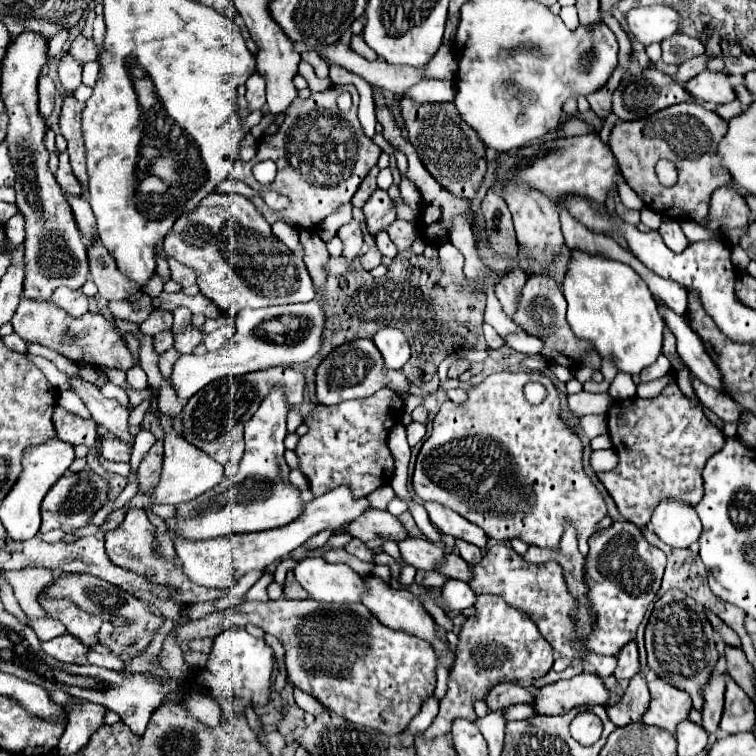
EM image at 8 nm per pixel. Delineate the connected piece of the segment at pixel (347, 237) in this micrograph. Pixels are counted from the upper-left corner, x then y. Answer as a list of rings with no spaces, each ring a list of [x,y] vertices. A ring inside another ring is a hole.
[[[355,211],[351,223],[343,225],[337,233],[343,241],[343,255],[347,259],[355,259],[363,247],[363,227],[365,227],[363,219],[365,219],[363,211]]]

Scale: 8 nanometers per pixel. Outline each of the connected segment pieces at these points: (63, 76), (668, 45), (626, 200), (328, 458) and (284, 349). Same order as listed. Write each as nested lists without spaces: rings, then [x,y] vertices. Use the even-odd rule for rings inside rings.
[[[71,55],[61,57],[59,81],[67,93],[75,93],[75,89],[81,85],[81,65]]]
[[[675,33],[673,37],[663,39],[661,47],[663,47],[661,61],[669,63],[669,65],[681,65],[683,61],[687,61],[691,57],[697,57],[697,55],[705,53],[703,45],[697,39],[691,39],[683,33]]]
[[[618,169],[619,179],[617,179],[617,191],[619,191],[619,197],[621,197],[621,203],[627,207],[627,209],[643,209],[643,201],[639,199],[639,195],[625,183],[621,171]]]
[[[381,389],[379,393],[375,393],[371,397],[343,401],[343,403],[331,405],[331,407],[317,405],[305,419],[305,423],[309,425],[309,433],[301,437],[301,441],[295,449],[295,453],[299,457],[299,471],[307,477],[309,489],[313,491],[313,495],[319,497],[335,487],[347,485],[351,489],[353,497],[359,499],[359,497],[367,497],[377,487],[389,483],[391,475],[393,475],[393,457],[387,447],[387,435],[389,435],[391,427],[401,419],[401,415],[403,415],[401,411],[403,411],[403,401],[391,389]]]
[[[317,299],[311,303],[293,303],[265,309],[243,309],[237,313],[237,331],[233,339],[215,353],[205,355],[181,355],[171,371],[171,385],[181,401],[193,397],[199,389],[219,377],[245,375],[251,371],[261,371],[277,365],[293,365],[309,361],[321,345],[323,331],[323,311]]]

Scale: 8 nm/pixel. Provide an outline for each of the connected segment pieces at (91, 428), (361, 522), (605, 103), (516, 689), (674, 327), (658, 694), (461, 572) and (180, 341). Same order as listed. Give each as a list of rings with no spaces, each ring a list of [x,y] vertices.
[[[55,407],[53,411],[53,425],[55,425],[55,431],[57,431],[57,437],[65,443],[71,443],[71,445],[87,445],[91,447],[97,439],[97,425],[95,421],[91,419],[81,419],[73,413],[69,413],[67,409],[63,407]]]
[[[367,509],[363,515],[359,515],[357,519],[353,519],[351,523],[343,525],[343,529],[351,535],[357,537],[361,541],[369,541],[381,535],[387,535],[395,541],[407,537],[403,525],[397,521],[397,517],[393,517],[389,511],[379,511],[379,509]]]
[[[617,67],[615,73],[611,75],[611,81],[599,89],[599,93],[591,93],[591,97],[587,97],[591,109],[599,115],[601,121],[607,119],[607,115],[611,113],[611,99],[613,99],[613,91],[619,87],[619,81],[621,81],[621,75],[623,75],[623,69]]]
[[[501,683],[499,687],[493,687],[487,693],[485,703],[487,703],[489,711],[499,711],[499,709],[505,709],[509,705],[529,703],[531,697],[533,697],[533,693],[517,683]]]
[[[657,299],[657,303],[663,309],[661,315],[663,315],[667,327],[673,331],[673,335],[677,339],[677,353],[683,359],[683,363],[689,367],[689,371],[697,379],[705,381],[707,385],[711,385],[715,389],[723,389],[723,385],[719,381],[719,369],[715,367],[711,357],[707,357],[699,335],[689,327],[687,319],[683,315],[677,315],[675,311],[671,311],[671,307],[667,307],[665,301]]]
[[[659,677],[649,681],[647,687],[651,693],[651,703],[643,715],[643,723],[675,733],[677,723],[687,719],[687,713],[691,711],[691,697],[681,689],[663,683]]]
[[[447,553],[439,561],[439,565],[441,565],[441,567],[437,567],[439,573],[445,575],[445,577],[449,577],[449,579],[453,579],[453,577],[455,579],[463,579],[463,581],[471,579],[471,567],[459,555],[455,555],[455,553]]]
[[[189,327],[189,329],[185,329],[183,333],[175,335],[175,349],[177,349],[179,353],[191,353],[201,341],[203,341],[201,331],[195,329],[195,327]]]

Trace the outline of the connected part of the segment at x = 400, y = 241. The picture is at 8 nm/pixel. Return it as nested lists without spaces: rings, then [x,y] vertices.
[[[395,219],[385,231],[389,233],[389,239],[395,243],[397,251],[409,249],[413,239],[415,239],[415,227],[409,221],[403,221],[403,219]]]

